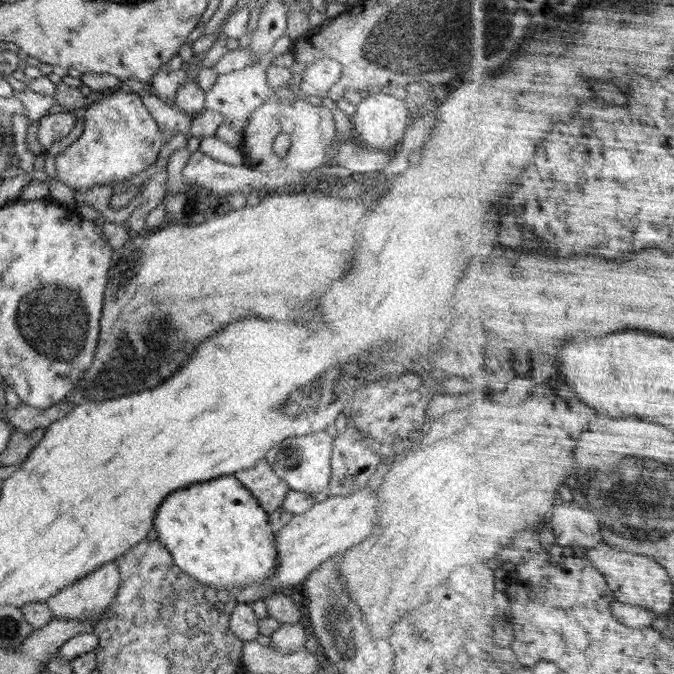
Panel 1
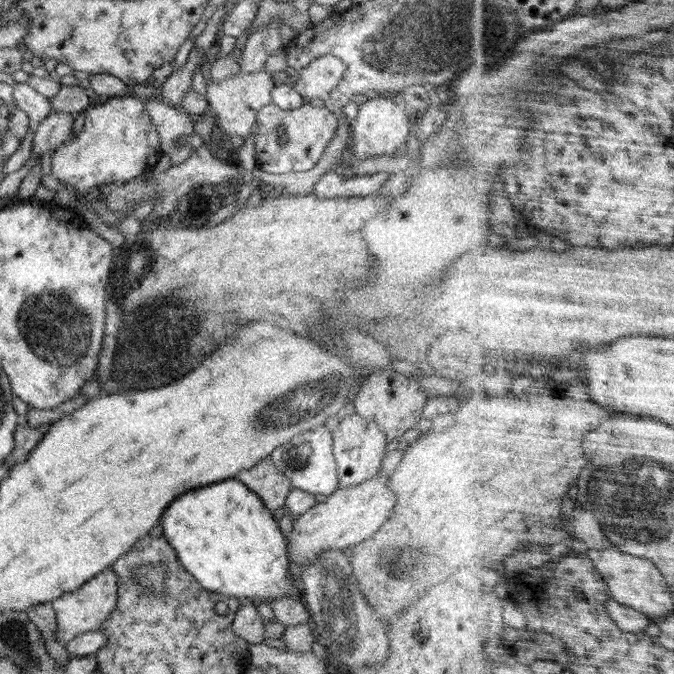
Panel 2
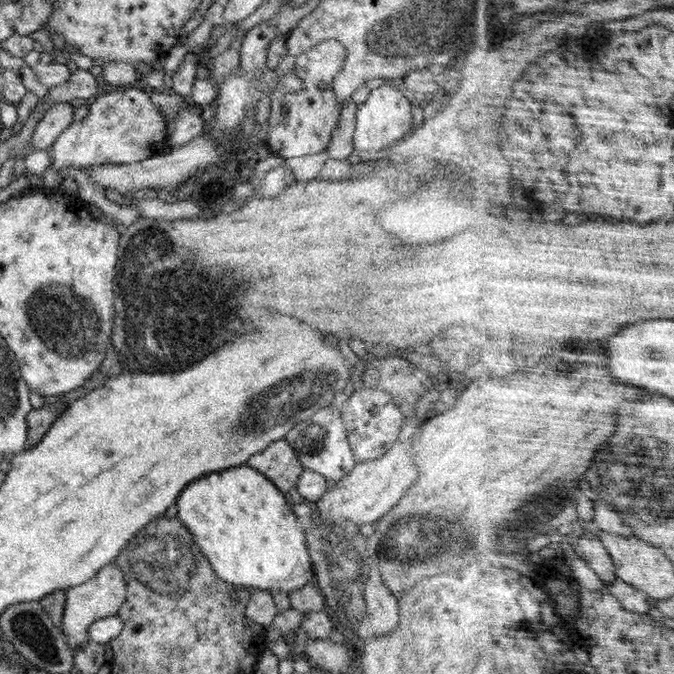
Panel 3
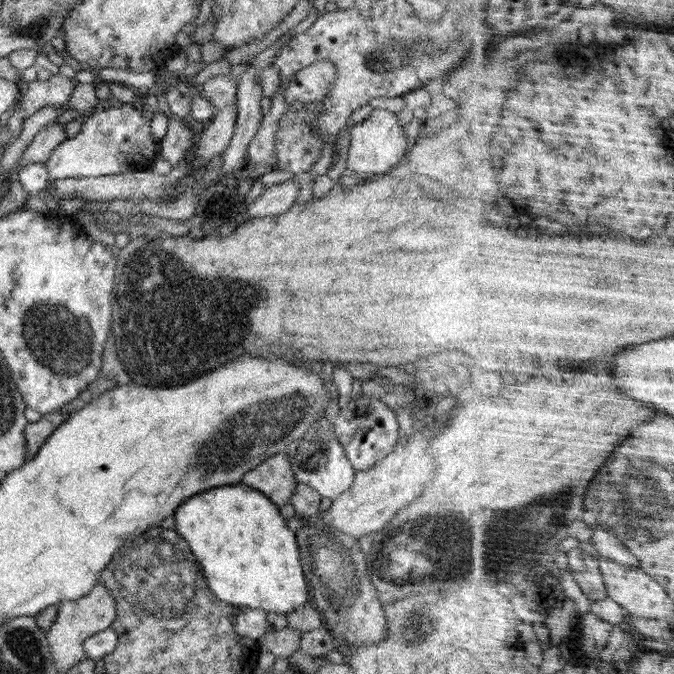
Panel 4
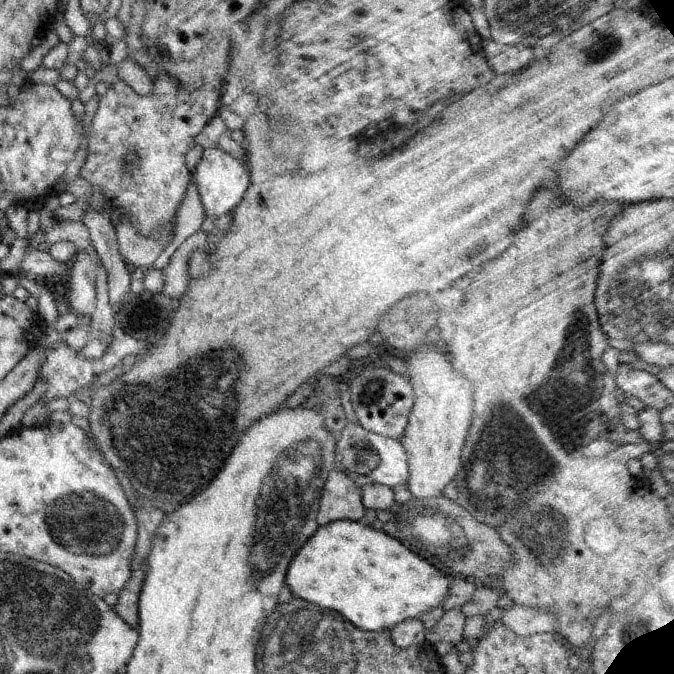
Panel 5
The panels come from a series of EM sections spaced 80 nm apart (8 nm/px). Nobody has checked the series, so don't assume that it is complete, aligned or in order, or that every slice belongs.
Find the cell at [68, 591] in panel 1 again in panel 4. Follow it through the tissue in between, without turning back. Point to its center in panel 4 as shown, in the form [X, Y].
[89, 615]

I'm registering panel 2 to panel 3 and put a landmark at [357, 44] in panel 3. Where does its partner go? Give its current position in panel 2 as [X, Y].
[353, 61]

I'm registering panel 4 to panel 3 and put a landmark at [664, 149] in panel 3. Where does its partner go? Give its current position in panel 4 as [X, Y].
[659, 169]

